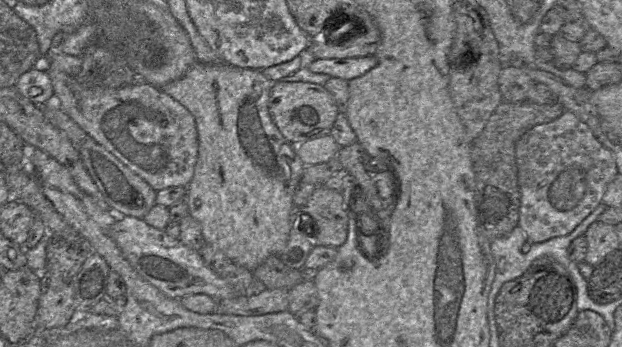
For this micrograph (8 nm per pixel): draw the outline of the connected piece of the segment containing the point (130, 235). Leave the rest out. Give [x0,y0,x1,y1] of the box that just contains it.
[109,216,239,303]

